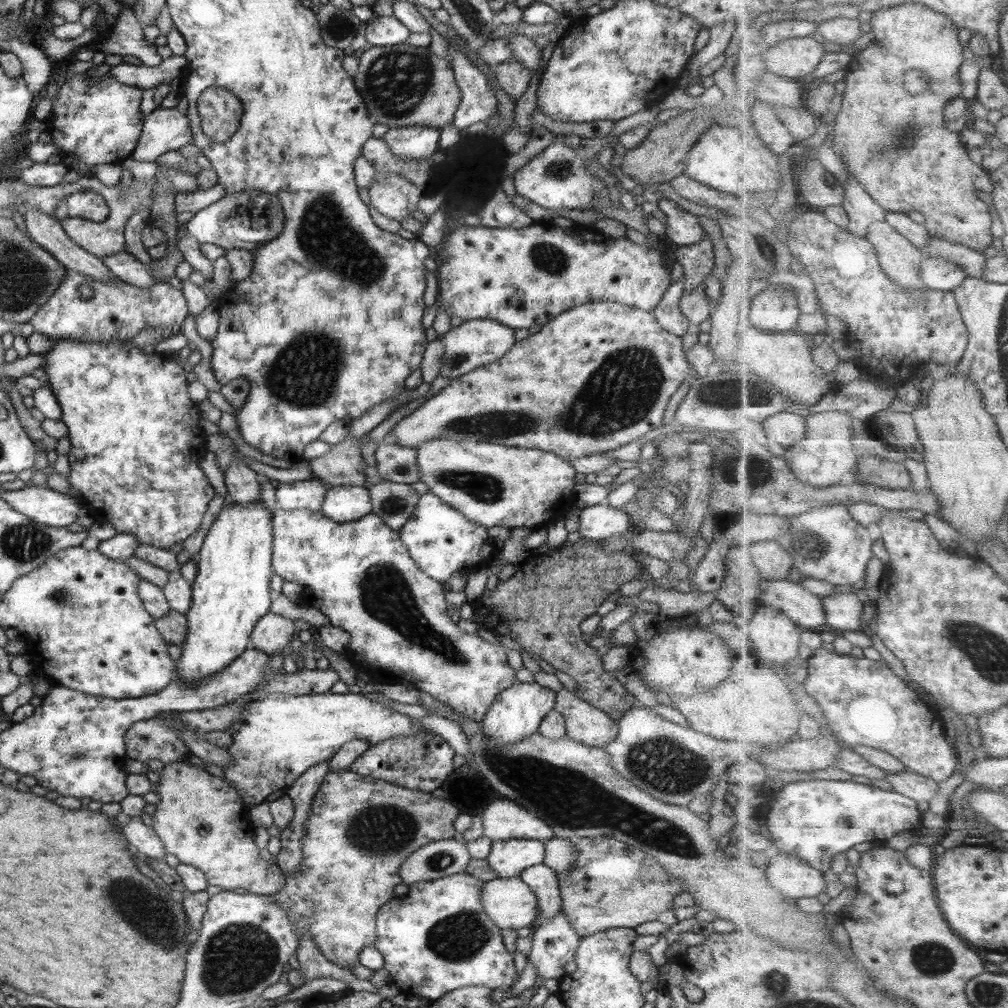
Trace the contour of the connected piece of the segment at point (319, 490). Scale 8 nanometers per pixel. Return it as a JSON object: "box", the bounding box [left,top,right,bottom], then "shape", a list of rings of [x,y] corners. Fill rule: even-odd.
{"box":[275,478,328,512],"shape":[[[318,478],[279,483],[275,488],[276,505],[284,510],[306,509],[318,512],[323,505],[328,485]]]}

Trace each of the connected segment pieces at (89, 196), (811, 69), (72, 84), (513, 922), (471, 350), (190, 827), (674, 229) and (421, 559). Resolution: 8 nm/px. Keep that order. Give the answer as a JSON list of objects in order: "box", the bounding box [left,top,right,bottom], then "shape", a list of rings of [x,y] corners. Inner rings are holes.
[{"box":[55,190,109,222],"shape":[[[89,190],[67,191],[64,200],[60,201],[55,210],[56,220],[65,218],[83,218],[102,222],[109,213],[104,197]]]},{"box":[763,35,827,81],"shape":[[[813,35],[763,47],[763,51],[770,74],[776,73],[796,81],[814,76],[827,53],[824,43],[818,42]]]},{"box":[47,71,144,177],"shape":[[[87,71],[85,73],[76,73],[72,77],[69,77],[64,86],[60,86],[58,89],[57,94],[55,95],[55,99],[52,102],[52,111],[51,114],[54,114],[54,118],[52,118],[53,124],[52,127],[50,126],[47,128],[48,133],[51,135],[51,142],[52,146],[56,146],[57,154],[64,154],[66,156],[72,156],[80,163],[74,163],[74,165],[68,165],[68,170],[74,170],[80,172],[81,177],[84,176],[91,176],[91,170],[94,170],[96,166],[100,166],[99,164],[122,164],[124,160],[131,157],[132,152],[136,149],[138,140],[140,139],[140,134],[142,132],[142,126],[144,122],[144,117],[142,116],[142,112],[140,109],[141,100],[142,100],[142,92],[143,89],[135,87],[135,86],[126,86],[126,84],[122,84],[117,80],[112,78],[110,73],[105,74],[102,78],[93,78],[93,76],[89,76]]]},{"box":[481,877,539,929],"shape":[[[498,877],[485,882],[481,903],[499,929],[532,927],[539,913],[535,892],[520,878]]]},{"box":[439,319,516,378],"shape":[[[490,319],[467,320],[442,336],[445,353],[441,358],[439,376],[456,378],[473,371],[475,368],[490,364],[502,358],[516,341],[514,329]]]},{"box":[147,758,286,895],"shape":[[[191,758],[164,764],[157,792],[160,802],[156,810],[147,818],[150,826],[162,839],[166,854],[174,854],[180,864],[188,864],[202,871],[209,884],[220,886],[226,891],[244,888],[259,895],[272,895],[284,888],[286,874],[276,864],[262,860],[259,848],[254,843],[255,826],[248,816],[248,805],[244,804],[239,792],[221,777],[212,775],[198,766]]]},{"box":[657,197,706,247],"shape":[[[665,197],[657,201],[659,209],[664,212],[666,227],[663,239],[673,247],[692,246],[698,244],[706,236],[706,232],[702,229],[696,215],[692,214],[680,205],[674,203]]]},{"box":[398,493,498,584],"shape":[[[434,493],[421,495],[410,518],[398,531],[400,533],[399,537],[409,550],[410,556],[414,559],[414,562],[416,562],[428,576],[431,576],[434,580],[442,584],[449,580],[453,572],[462,571],[469,567],[480,566],[482,563],[486,566],[490,566],[492,560],[494,560],[494,555],[498,552],[485,526],[468,520],[460,511],[451,507],[450,504],[445,503],[444,500]]]}]

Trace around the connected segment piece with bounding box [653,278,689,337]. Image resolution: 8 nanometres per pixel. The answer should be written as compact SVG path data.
M682 278L673 281L665 290L660 302L654 308L654 316L665 331L682 337L687 333L689 320L682 314L679 307L680 297L685 292Z

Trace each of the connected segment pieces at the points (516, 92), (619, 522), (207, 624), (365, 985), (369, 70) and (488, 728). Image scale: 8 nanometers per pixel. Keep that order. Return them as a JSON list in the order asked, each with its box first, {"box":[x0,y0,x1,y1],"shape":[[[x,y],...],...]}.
[{"box":[495,60,533,102],"shape":[[[514,60],[497,64],[495,72],[500,90],[508,93],[516,102],[524,96],[533,78],[530,70]]]},{"box":[579,504,632,541],"shape":[[[609,504],[581,509],[579,521],[581,536],[597,541],[620,536],[632,529],[629,514]]]},{"box":[176,498,272,683],"shape":[[[261,498],[247,507],[234,503],[230,508],[224,506],[219,510],[195,559],[197,573],[191,583],[192,603],[185,615],[188,633],[184,644],[180,646],[182,648],[180,660],[176,661],[176,679],[185,683],[199,683],[202,679],[228,668],[236,658],[240,658],[250,648],[250,636],[254,626],[266,614],[271,613],[272,543],[271,512]]]},{"box":[295,935,380,993],"shape":[[[310,935],[301,936],[295,956],[300,963],[300,969],[298,970],[306,976],[305,983],[321,976],[330,976],[330,978],[345,981],[349,990],[380,993],[379,989],[375,988],[372,980],[360,980],[352,971],[339,967],[328,960],[321,954],[321,950],[316,946]]]},{"box":[353,42,461,130],"shape":[[[406,42],[366,48],[360,57],[359,69],[353,79],[372,123],[386,124],[388,128],[422,126],[442,130],[443,127],[452,124],[461,101],[461,90],[451,63],[430,51],[428,46],[413,46]]]},{"box":[480,681,556,744],"shape":[[[516,681],[510,688],[498,693],[496,700],[490,705],[484,719],[480,722],[484,733],[496,744],[518,743],[539,731],[544,717],[553,710],[556,693],[540,686],[536,681]]]}]

